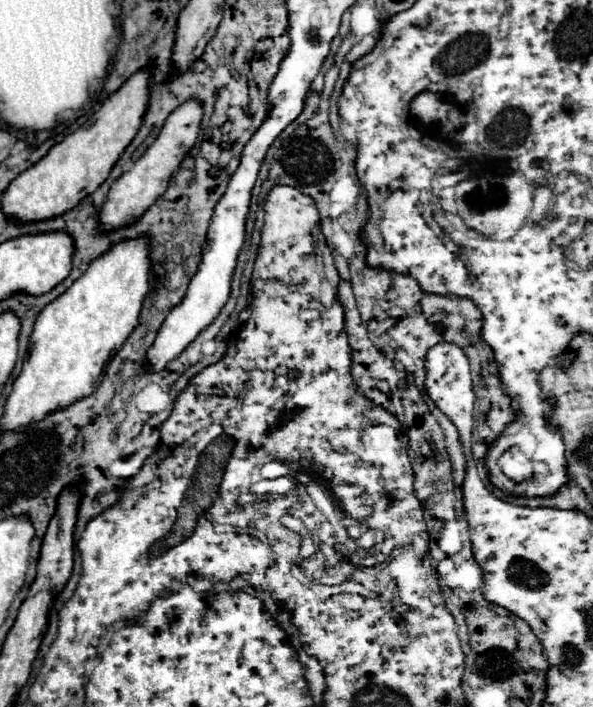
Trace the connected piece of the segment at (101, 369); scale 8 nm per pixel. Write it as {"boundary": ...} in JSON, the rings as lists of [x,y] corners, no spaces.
{"boundary":[[[125,239],[115,243],[107,253],[93,259],[87,271],[55,301],[51,301],[37,317],[33,335],[29,339],[29,357],[23,363],[21,375],[13,383],[13,391],[5,403],[1,417],[1,429],[23,431],[29,423],[43,419],[47,413],[67,407],[87,395],[91,395],[103,379],[109,359],[121,349],[129,333],[137,327],[143,299],[149,291],[149,239]]]}

